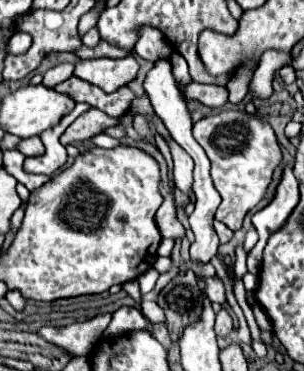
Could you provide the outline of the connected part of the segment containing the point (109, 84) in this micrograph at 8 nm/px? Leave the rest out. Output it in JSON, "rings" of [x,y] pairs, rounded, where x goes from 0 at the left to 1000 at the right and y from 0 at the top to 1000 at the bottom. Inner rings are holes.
{"rings":[[[431,151],[398,162],[306,156],[306,162],[273,162],[266,173],[247,178],[253,205],[339,237],[345,248],[372,248],[391,232],[411,232],[418,221],[431,221],[451,189],[457,189],[457,173]]]}

